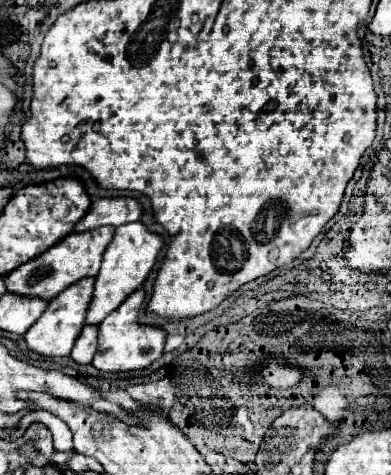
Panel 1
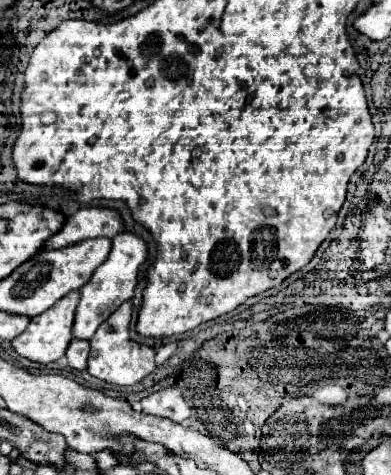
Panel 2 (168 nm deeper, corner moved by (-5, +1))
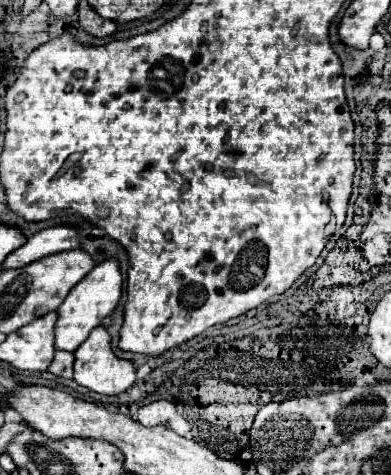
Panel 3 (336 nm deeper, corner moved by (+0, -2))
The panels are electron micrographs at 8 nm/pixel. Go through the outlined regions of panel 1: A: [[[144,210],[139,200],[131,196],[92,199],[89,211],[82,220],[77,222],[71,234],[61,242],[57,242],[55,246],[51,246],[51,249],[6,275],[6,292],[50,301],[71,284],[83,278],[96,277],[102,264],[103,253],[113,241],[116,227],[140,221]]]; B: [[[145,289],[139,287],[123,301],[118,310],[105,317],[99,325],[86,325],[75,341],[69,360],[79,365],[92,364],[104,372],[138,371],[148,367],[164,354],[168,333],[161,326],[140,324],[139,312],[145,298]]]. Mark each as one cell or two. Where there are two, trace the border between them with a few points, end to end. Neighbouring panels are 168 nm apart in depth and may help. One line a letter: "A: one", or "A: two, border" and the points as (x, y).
A: two, border (115, 227), (105, 224), (84, 231), (73, 231)
B: two, border (99, 325), (97, 347), (92, 357), (92, 363)

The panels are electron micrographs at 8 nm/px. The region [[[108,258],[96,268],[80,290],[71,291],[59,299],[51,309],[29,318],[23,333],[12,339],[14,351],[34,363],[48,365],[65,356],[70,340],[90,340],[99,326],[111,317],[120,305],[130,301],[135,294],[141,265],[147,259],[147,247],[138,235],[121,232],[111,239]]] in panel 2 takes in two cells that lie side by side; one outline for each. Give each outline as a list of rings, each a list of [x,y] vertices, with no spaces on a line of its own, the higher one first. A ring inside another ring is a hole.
[[[128,232],[119,233],[111,241],[108,258],[96,268],[88,282],[81,286],[80,302],[77,302],[76,314],[73,318],[73,340],[90,340],[99,326],[135,294],[141,265],[148,256],[145,241],[138,235]]]
[[[80,290],[71,291],[68,295],[59,299],[55,305],[52,305],[51,309],[29,318],[25,331],[12,339],[11,346],[14,351],[24,359],[46,366],[64,357],[70,340],[73,340],[72,327],[77,302],[80,302]]]

